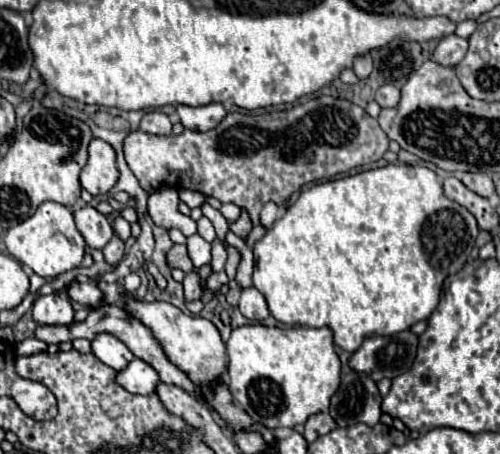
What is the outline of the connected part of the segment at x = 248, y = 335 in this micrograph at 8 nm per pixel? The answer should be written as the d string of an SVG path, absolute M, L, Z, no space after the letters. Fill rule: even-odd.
M245 325L231 331L227 341L227 375L229 375L229 391L233 399L243 407L243 411L255 419L255 423L265 425L267 429L279 427L295 427L297 423L305 423L315 413L327 413L329 401L341 383L341 361L335 351L333 331L329 327L265 327L265 325Z

